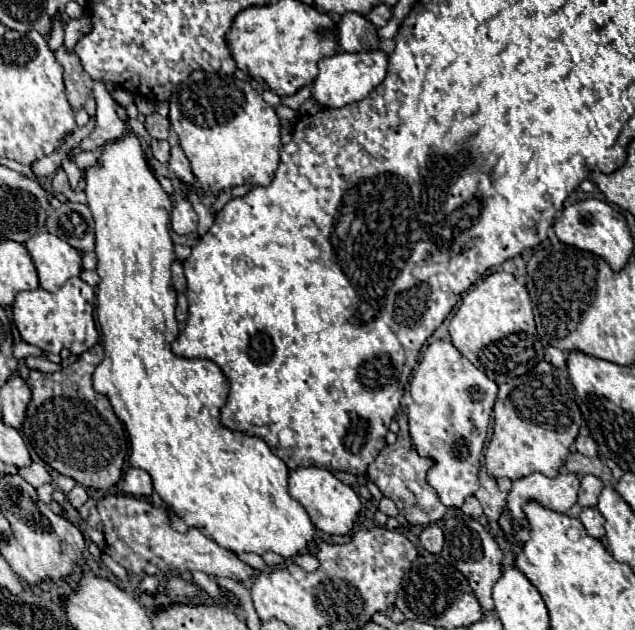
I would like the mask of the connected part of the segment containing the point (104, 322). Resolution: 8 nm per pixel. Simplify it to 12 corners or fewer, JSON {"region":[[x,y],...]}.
{"region":[[124,135],[86,169],[94,389],[178,533],[316,543],[288,467],[220,425],[178,337],[172,201]]}

